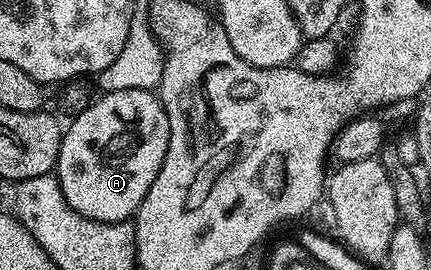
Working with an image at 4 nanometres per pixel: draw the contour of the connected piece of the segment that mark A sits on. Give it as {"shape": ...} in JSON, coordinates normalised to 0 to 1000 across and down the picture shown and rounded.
{"shape":[[[258,333],[220,359],[204,400],[169,426],[165,452],[172,456],[162,470],[151,470],[130,611],[130,656],[148,741],[158,741],[186,800],[204,800],[204,815],[288,822],[309,811],[320,759],[334,726],[343,726],[343,696],[353,696],[353,667],[362,667],[390,563],[394,478],[374,363],[357,333]]]}

